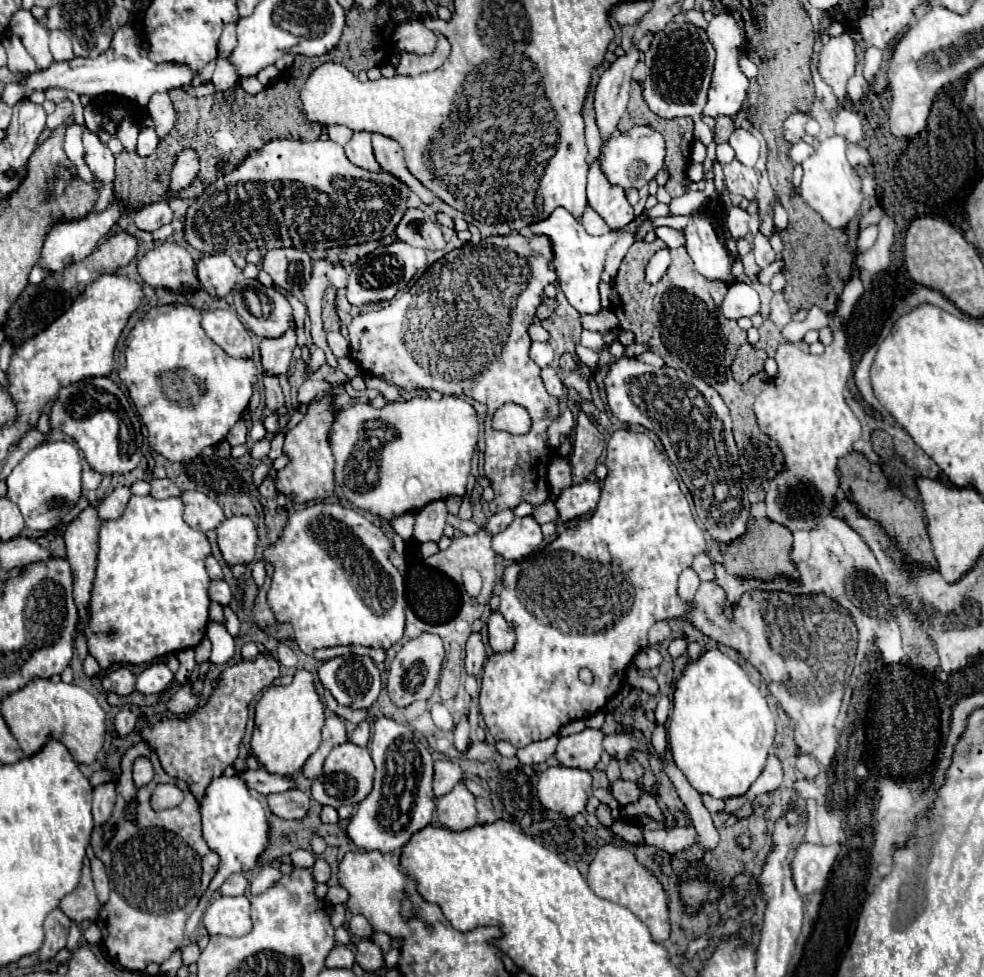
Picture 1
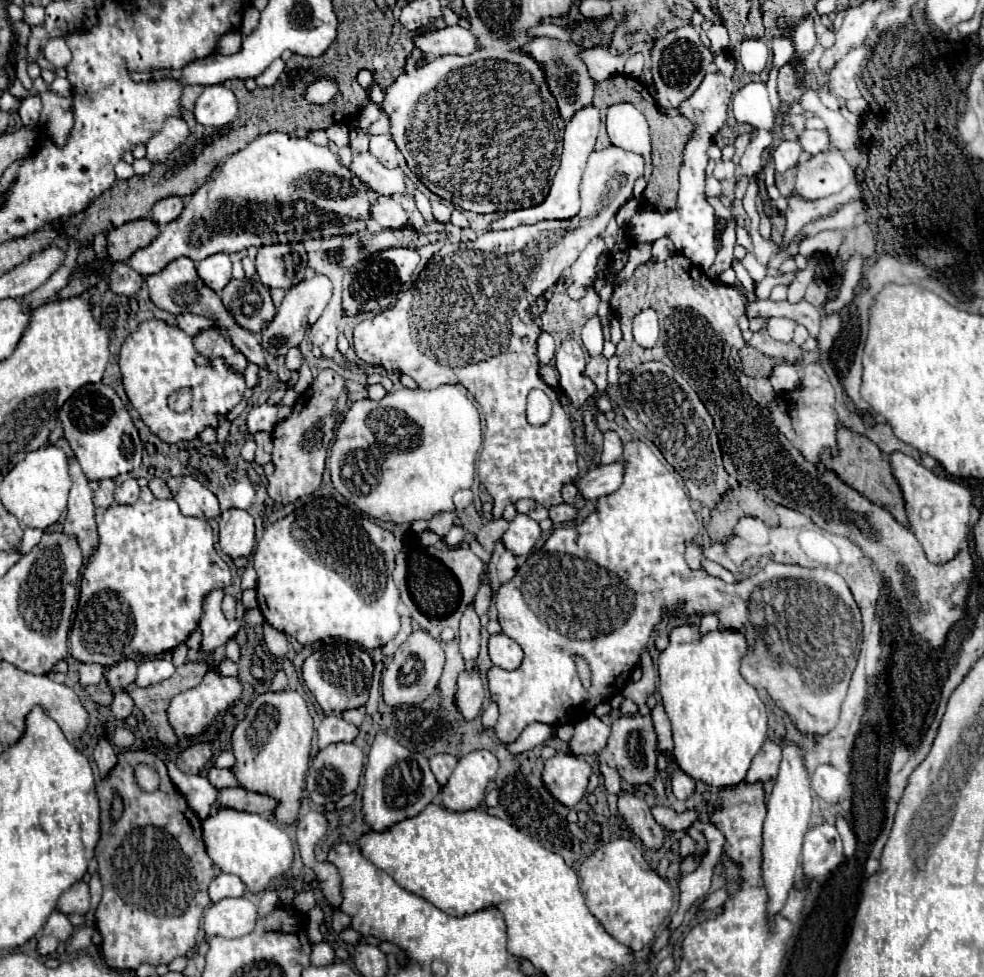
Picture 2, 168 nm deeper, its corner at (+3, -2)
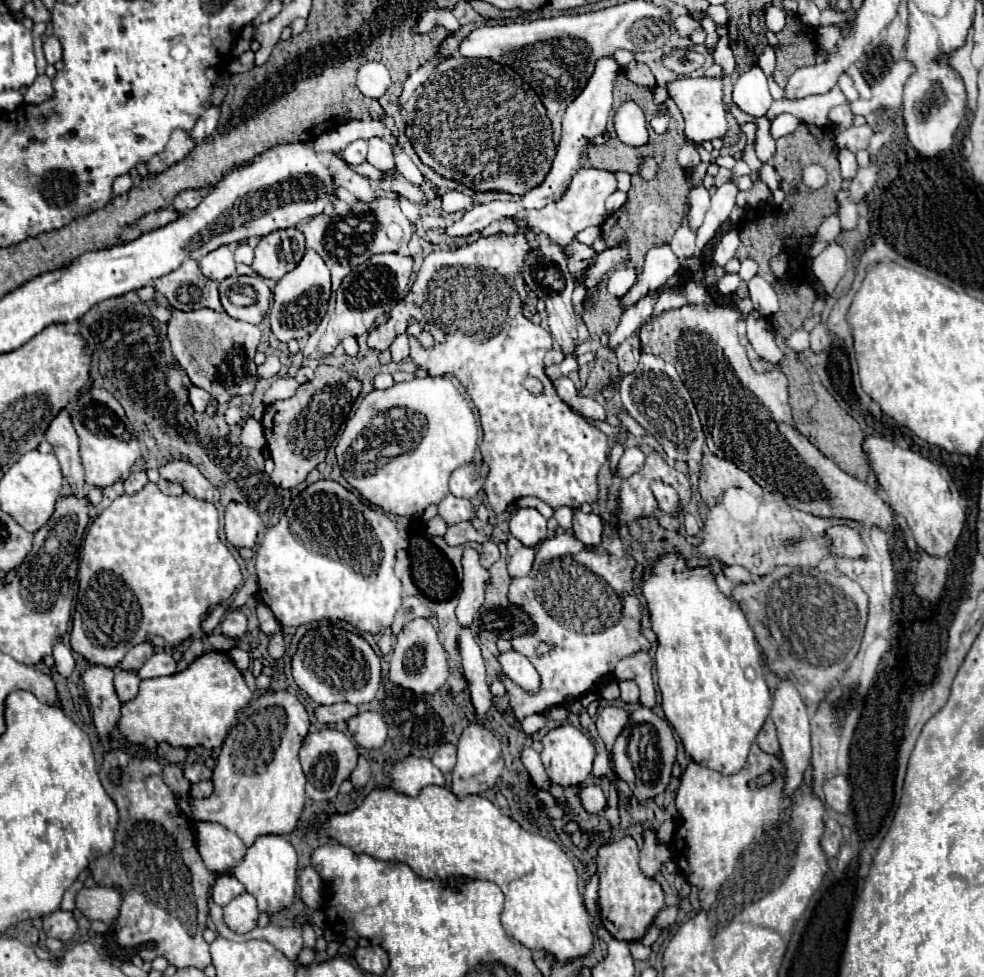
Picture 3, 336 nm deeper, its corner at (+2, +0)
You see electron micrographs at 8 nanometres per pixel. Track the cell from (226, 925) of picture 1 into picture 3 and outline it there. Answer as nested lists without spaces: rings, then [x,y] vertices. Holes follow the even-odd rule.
[[[248,892],[236,896],[222,908],[222,918],[224,924],[236,932],[236,934],[246,934],[258,926],[258,908],[256,908],[256,898]]]

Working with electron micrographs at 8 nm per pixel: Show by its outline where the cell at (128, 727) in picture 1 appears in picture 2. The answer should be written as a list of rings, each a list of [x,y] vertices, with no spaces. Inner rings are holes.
[[[117,690],[115,696],[113,696],[113,702],[111,702],[111,712],[115,716],[115,720],[125,720],[127,716],[131,716],[131,710],[133,710],[133,698],[129,696],[127,690]]]

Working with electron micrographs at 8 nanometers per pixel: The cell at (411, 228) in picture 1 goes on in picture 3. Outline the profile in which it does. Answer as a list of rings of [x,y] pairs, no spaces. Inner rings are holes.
[[[332,156],[328,166],[330,166],[332,174],[334,174],[334,180],[336,180],[342,188],[346,188],[348,192],[352,192],[358,200],[362,200],[362,202],[374,202],[374,200],[378,198],[376,192],[372,190],[372,186],[368,184],[368,178],[364,178],[364,176],[352,172],[352,170],[344,164],[344,160],[340,160],[338,156]]]

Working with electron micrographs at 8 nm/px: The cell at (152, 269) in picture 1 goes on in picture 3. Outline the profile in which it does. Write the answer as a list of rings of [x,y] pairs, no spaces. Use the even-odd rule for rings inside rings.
[[[186,260],[178,270],[154,280],[156,292],[168,298],[170,306],[182,312],[210,308],[222,312],[218,298],[218,282],[206,278],[196,260]]]

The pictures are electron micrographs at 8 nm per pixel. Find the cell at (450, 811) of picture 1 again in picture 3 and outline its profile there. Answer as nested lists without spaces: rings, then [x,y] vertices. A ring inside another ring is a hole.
[[[470,724],[462,732],[462,738],[458,742],[458,762],[456,762],[456,768],[452,770],[450,790],[456,798],[484,794],[486,790],[490,790],[496,784],[496,780],[502,774],[502,768],[504,768],[504,758],[502,758],[498,738],[492,732],[488,732],[482,724]]]

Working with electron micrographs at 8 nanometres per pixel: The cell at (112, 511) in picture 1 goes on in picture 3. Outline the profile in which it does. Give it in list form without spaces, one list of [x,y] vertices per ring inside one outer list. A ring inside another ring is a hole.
[[[144,470],[132,472],[132,474],[124,480],[124,494],[136,494],[136,492],[140,492],[146,482],[148,482],[148,478],[146,478],[146,472],[144,472]]]

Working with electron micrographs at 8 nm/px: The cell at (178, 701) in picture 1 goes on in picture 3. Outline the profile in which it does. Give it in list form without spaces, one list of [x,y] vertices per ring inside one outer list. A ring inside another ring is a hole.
[[[208,652],[196,658],[184,672],[142,680],[138,696],[122,704],[118,726],[128,740],[142,744],[144,748],[156,748],[160,742],[168,742],[172,746],[202,746],[212,750],[222,746],[236,714],[246,708],[250,700],[252,692],[230,656]]]

